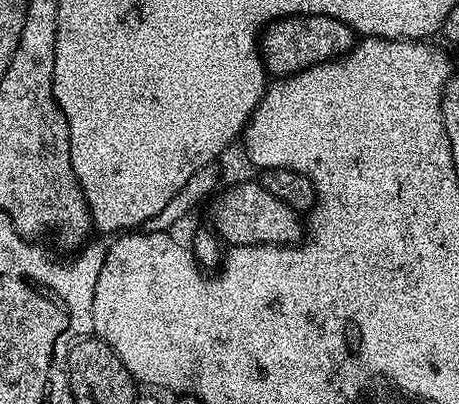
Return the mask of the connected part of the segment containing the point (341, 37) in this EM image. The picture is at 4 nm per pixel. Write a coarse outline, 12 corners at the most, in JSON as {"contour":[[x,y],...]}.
{"contour":[[285,16],[259,36],[264,71],[294,76],[344,56],[355,33],[330,16]]}

